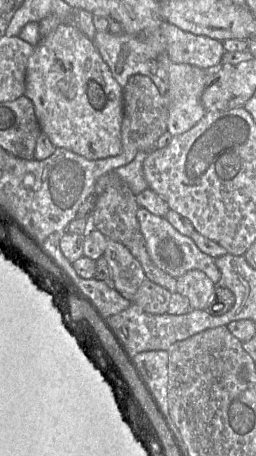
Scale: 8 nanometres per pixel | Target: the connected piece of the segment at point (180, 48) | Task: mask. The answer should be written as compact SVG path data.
M163 21L158 30L146 35L113 35L109 31L98 31L93 38L93 44L122 88L132 75L140 74L152 79L154 74L150 72L147 62L156 60L161 53L166 53L173 63L189 64L203 70L221 65L225 53L221 41L183 31L167 21Z

